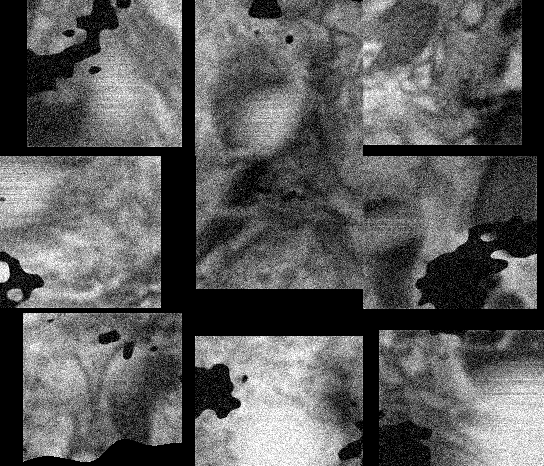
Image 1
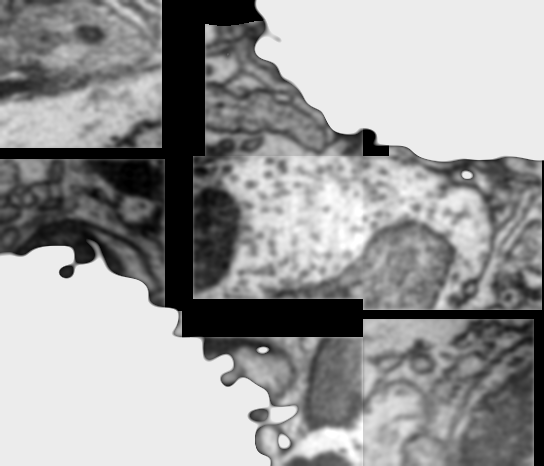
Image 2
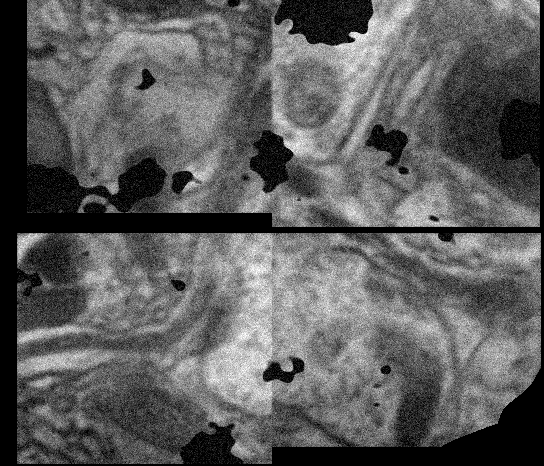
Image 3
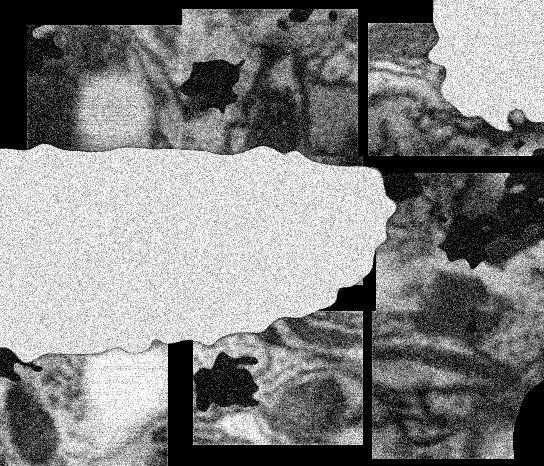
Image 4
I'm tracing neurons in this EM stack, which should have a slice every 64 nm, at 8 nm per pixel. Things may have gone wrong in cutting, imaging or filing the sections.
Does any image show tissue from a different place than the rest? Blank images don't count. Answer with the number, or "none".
none

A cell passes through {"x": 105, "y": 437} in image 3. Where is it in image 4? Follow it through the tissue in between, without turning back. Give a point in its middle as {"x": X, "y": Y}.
{"x": 390, "y": 433}

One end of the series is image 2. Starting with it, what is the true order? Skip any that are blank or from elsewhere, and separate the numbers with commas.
2, 1, 3, 4

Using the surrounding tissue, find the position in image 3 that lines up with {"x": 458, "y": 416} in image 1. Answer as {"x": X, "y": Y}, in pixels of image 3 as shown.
{"x": 98, "y": 339}

